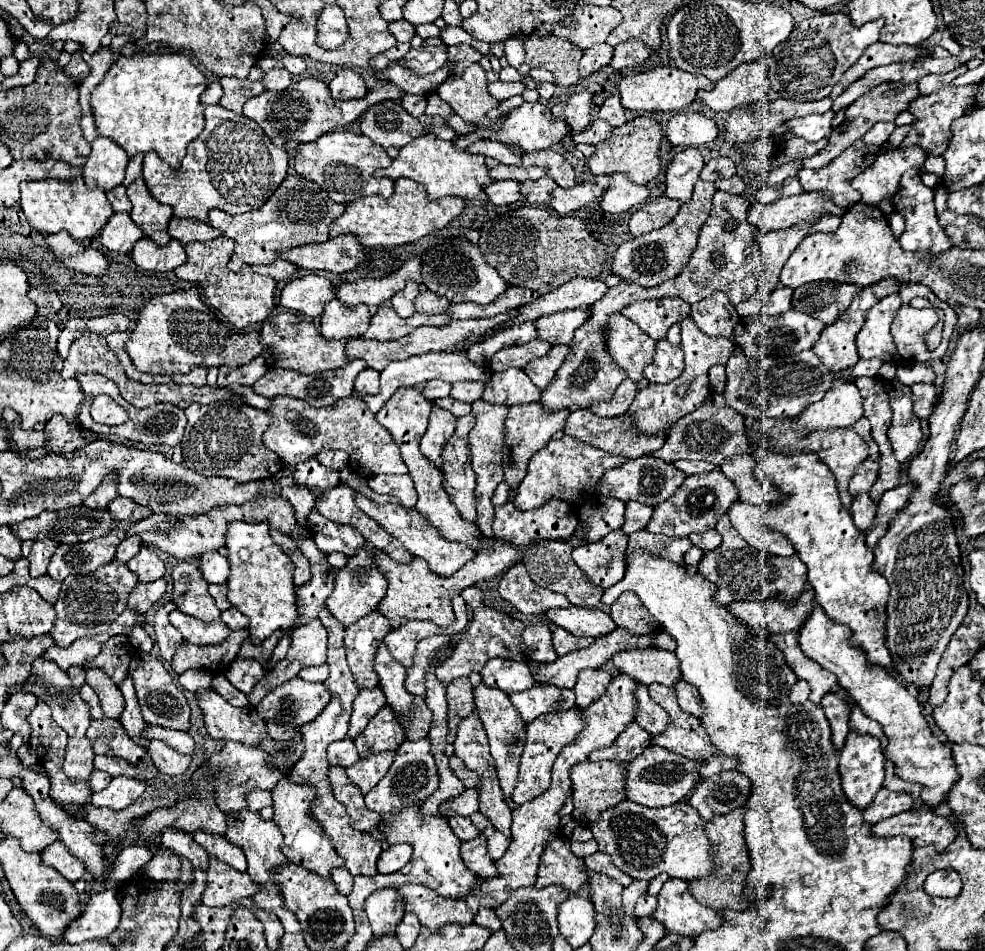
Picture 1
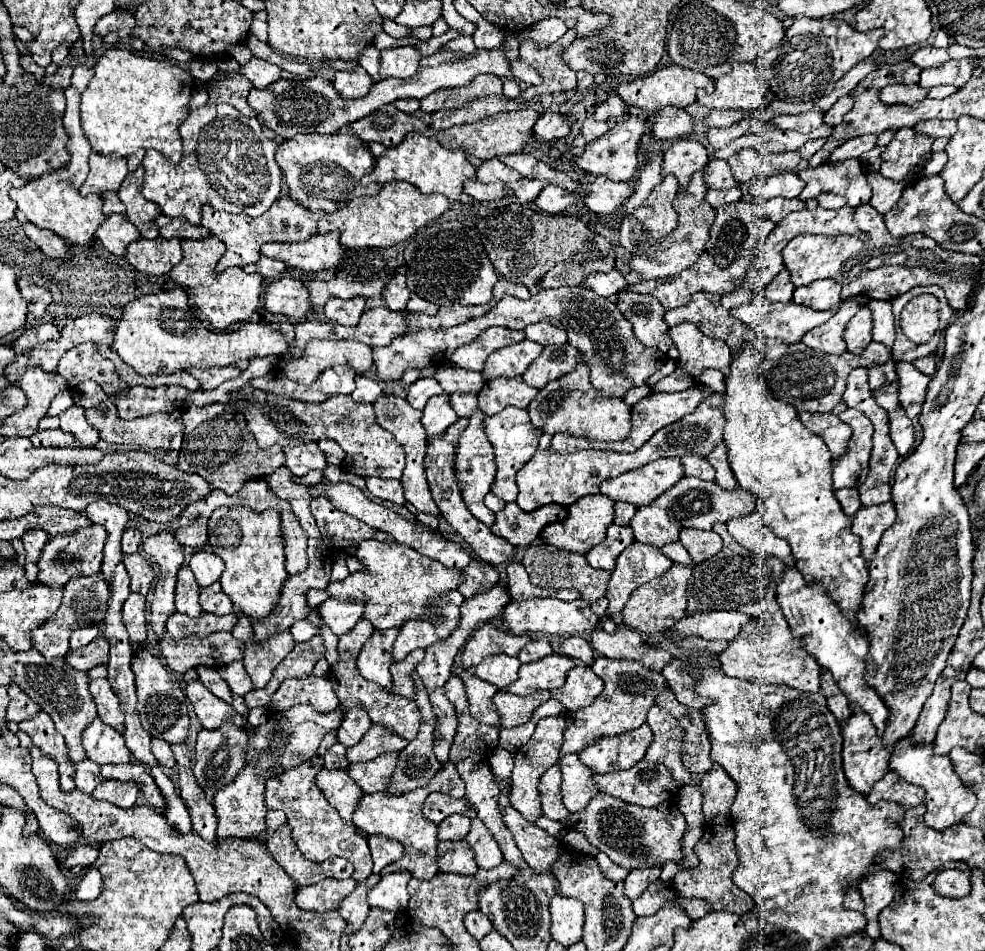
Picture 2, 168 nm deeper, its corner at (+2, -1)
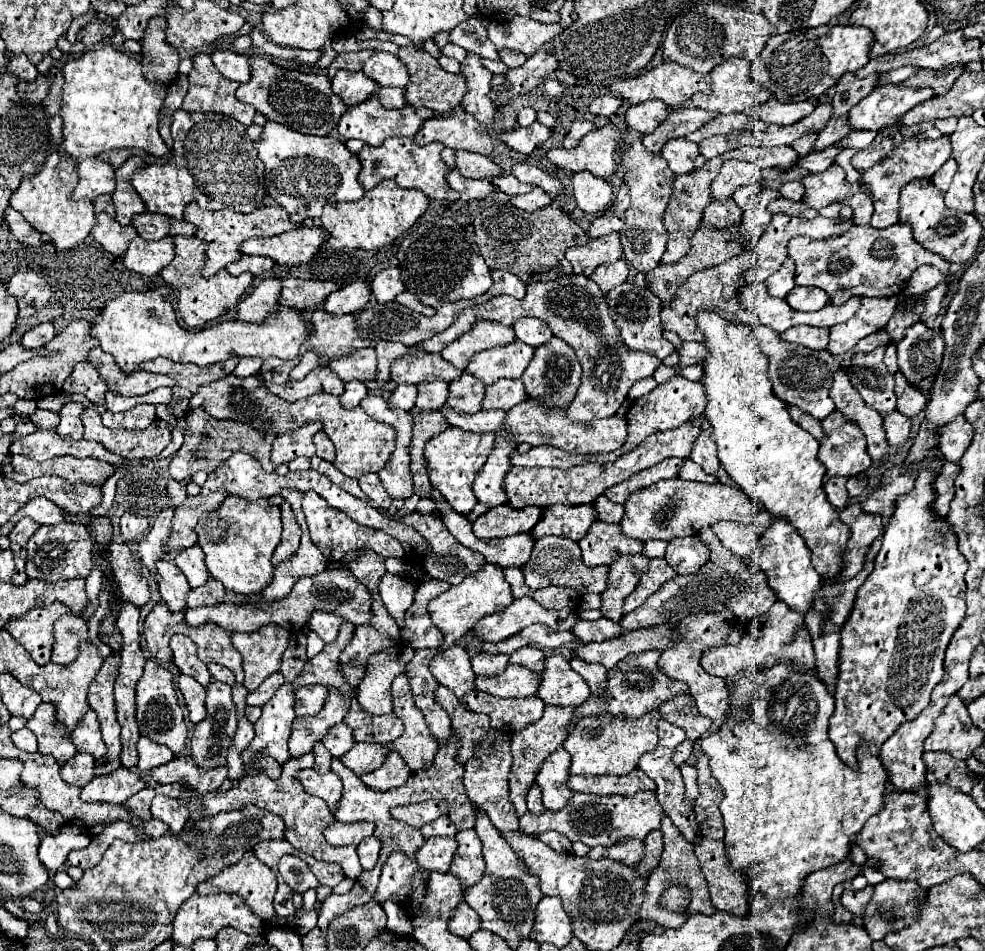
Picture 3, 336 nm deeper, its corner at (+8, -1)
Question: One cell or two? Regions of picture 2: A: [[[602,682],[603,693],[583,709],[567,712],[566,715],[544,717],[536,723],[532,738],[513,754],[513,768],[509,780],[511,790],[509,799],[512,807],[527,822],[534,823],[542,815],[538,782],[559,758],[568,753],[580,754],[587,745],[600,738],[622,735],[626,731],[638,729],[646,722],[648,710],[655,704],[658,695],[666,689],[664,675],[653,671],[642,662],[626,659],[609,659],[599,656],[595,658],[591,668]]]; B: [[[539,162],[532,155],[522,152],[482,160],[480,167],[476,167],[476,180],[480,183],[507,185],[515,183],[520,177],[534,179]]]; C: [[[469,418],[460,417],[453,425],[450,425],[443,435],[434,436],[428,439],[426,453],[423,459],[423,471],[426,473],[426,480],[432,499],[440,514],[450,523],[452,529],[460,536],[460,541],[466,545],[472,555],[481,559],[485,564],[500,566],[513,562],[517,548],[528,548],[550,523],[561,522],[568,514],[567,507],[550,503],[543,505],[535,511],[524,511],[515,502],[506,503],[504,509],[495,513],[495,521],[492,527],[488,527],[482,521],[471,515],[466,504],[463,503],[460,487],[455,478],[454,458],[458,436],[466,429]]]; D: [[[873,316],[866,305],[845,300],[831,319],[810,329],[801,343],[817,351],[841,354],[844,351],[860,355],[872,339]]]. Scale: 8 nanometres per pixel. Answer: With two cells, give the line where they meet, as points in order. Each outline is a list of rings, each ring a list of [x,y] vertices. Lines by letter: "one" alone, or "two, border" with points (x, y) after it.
A: two, border (565, 716), (565, 728), (559, 751), (560, 756)
B: two, border (499, 157), (505, 164), (515, 169), (520, 176)
C: two, border (490, 527), (489, 530), (492, 533), (507, 540), (516, 548)
D: two, border (862, 305), (849, 319), (843, 329), (842, 337), (847, 349)

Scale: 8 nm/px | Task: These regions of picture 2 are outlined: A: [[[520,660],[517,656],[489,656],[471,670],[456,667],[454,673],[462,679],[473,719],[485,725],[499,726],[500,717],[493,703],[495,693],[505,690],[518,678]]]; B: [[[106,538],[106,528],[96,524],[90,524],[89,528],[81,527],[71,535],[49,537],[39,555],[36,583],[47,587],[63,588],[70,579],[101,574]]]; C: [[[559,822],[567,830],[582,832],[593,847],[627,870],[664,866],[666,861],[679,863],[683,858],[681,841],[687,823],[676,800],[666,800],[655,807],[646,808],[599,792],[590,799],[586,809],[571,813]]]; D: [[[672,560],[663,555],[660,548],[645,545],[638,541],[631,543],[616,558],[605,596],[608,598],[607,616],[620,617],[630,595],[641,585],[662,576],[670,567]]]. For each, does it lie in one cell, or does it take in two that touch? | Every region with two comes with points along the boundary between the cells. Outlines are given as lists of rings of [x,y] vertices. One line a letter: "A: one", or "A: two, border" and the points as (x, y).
A: two, border (472, 669), (479, 678), (491, 682), (499, 689)
B: one
C: one
D: one

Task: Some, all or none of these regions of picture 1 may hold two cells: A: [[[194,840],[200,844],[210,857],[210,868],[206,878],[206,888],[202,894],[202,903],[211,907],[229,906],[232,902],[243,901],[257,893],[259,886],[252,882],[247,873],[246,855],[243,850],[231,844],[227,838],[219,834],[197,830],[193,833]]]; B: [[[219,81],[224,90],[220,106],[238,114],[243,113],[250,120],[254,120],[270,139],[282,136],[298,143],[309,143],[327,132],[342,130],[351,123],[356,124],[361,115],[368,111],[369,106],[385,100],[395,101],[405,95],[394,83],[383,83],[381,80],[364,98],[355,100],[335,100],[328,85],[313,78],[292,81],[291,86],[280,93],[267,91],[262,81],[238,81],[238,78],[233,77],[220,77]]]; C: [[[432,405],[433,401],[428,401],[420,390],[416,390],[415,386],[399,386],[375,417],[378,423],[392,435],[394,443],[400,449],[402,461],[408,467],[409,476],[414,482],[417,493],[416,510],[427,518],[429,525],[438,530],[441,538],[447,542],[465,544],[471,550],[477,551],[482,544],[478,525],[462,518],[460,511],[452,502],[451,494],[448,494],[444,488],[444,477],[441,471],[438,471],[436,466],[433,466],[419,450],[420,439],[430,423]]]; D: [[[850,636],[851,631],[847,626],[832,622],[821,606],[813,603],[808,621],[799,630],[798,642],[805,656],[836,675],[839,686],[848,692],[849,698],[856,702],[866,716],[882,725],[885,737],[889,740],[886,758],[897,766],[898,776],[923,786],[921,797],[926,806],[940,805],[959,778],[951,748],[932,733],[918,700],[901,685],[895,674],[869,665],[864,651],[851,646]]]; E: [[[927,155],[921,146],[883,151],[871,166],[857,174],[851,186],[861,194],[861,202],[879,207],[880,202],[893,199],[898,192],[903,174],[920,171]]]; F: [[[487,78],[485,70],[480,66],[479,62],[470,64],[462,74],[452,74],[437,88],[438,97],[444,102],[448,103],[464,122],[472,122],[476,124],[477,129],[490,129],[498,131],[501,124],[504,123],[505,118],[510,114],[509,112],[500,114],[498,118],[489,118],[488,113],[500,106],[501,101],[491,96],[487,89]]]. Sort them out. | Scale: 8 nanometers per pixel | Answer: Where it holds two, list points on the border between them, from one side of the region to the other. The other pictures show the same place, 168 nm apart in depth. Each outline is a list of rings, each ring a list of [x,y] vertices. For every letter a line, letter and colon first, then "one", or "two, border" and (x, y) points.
A: two, border (210, 857), (214, 857), (224, 864), (246, 873)
B: two, border (267, 91), (250, 98), (243, 105), (243, 112)
C: one
D: one
E: one
F: one

